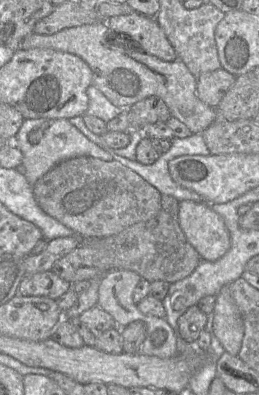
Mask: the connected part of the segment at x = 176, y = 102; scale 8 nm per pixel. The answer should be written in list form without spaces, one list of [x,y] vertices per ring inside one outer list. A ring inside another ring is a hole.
[[[103,20],[66,28],[52,35],[33,33],[21,41],[19,49],[48,48],[79,56],[92,70],[92,85],[119,108],[128,109],[138,101],[156,96],[166,103],[171,116],[183,122],[193,134],[202,134],[216,121],[216,109],[197,96],[197,78],[180,59],[172,62],[161,60],[141,51],[127,38],[115,38],[111,32]]]

